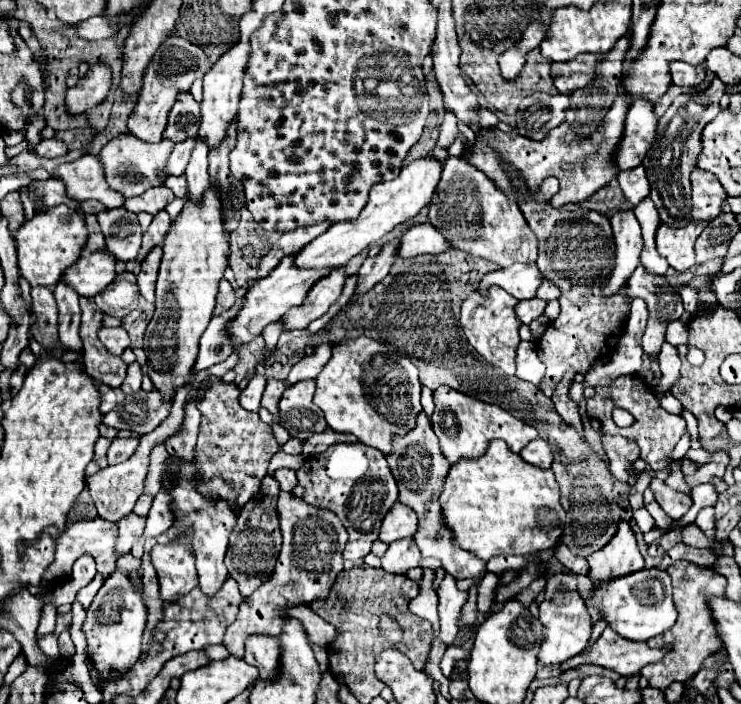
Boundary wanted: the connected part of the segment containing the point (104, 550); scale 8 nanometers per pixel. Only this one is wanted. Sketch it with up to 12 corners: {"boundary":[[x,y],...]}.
{"boundary":[[76,521],[56,537],[56,557],[36,589],[64,581],[80,555],[104,577],[116,571],[118,523]]}

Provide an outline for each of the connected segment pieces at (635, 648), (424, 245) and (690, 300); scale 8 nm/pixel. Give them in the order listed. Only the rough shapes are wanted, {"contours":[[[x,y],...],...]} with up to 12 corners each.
{"contours":[[[604,629],[592,647],[564,661],[560,673],[582,663],[624,677],[660,661],[668,649],[650,649]],[[430,223],[412,225],[400,237],[402,259],[438,255],[448,241]],[[686,285],[678,293],[684,309],[694,313],[698,303],[698,291]]]}

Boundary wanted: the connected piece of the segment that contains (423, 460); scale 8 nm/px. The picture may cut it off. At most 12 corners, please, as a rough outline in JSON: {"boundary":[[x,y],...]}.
{"boundary":[[426,413],[394,437],[388,459],[400,501],[418,515],[414,541],[456,579],[486,563],[452,545],[440,521],[444,459]]}

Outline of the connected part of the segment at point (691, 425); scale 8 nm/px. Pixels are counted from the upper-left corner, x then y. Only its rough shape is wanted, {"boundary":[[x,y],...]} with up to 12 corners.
{"boundary":[[682,411],[691,448],[702,447],[698,440],[698,423],[689,411]]}

